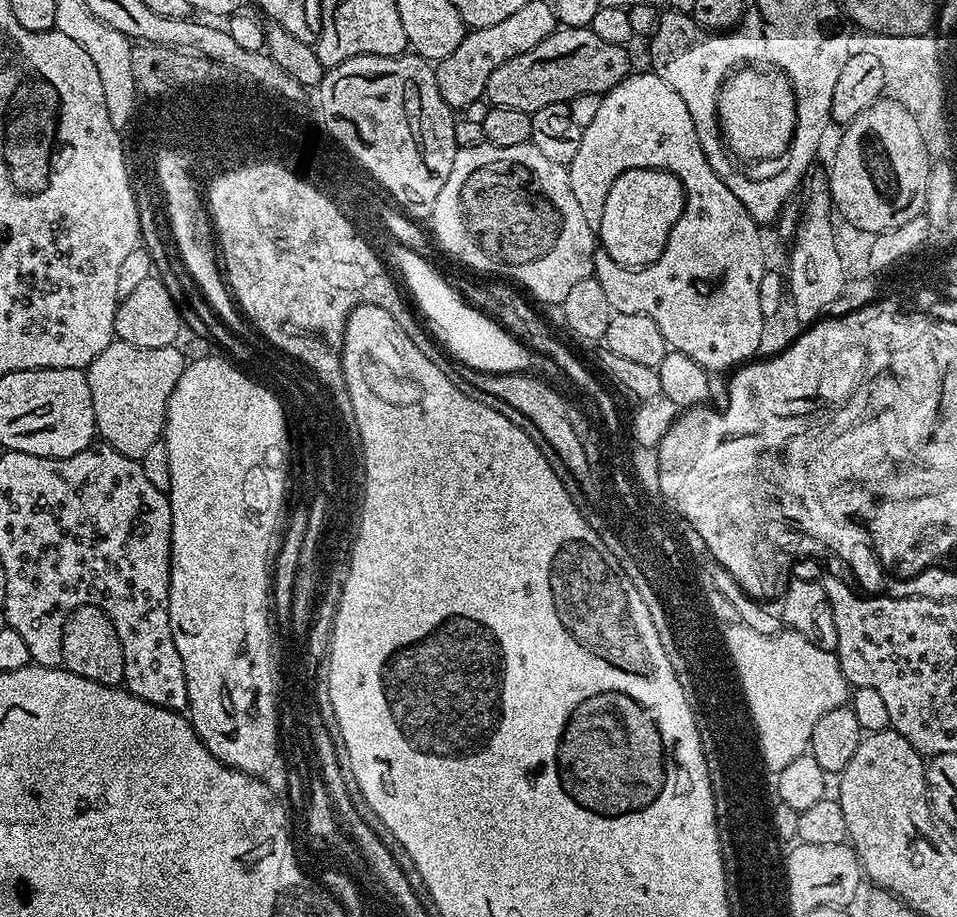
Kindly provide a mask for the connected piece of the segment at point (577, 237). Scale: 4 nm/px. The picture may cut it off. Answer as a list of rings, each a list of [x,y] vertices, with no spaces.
[[[481,142],[457,147],[454,166],[450,170],[450,178],[446,178],[446,186],[442,186],[442,191],[438,193],[438,198],[432,207],[430,223],[432,223],[430,232],[435,243],[440,243],[454,259],[461,260],[466,267],[473,268],[476,272],[489,272],[492,278],[503,278],[505,281],[519,286],[536,302],[541,300],[544,304],[563,305],[566,294],[570,294],[573,286],[577,282],[582,282],[582,278],[593,275],[592,267],[598,251],[597,233],[594,231],[594,226],[590,222],[586,222],[586,218],[578,206],[578,201],[574,199],[574,190],[570,190],[567,167],[558,162],[550,162],[550,158],[546,158],[546,154],[542,154],[542,150],[538,150],[530,142],[518,146],[494,146],[487,142]]]

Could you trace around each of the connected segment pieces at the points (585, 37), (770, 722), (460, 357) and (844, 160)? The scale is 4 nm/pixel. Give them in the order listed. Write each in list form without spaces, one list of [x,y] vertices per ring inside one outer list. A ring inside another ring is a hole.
[[[557,27],[534,50],[510,58],[488,79],[487,99],[498,108],[513,108],[529,114],[542,106],[563,104],[583,92],[608,92],[629,75],[627,47],[602,42],[591,27]]]
[[[729,624],[723,629],[722,644],[730,657],[738,687],[744,693],[752,727],[756,729],[758,756],[772,774],[786,770],[794,758],[809,751],[814,722],[850,700],[850,685],[842,674],[835,652],[827,652],[802,634],[781,630],[775,636],[758,634],[744,624]]]
[[[401,249],[399,251],[400,260],[398,262],[397,275],[405,289],[412,294],[415,302],[426,316],[429,331],[441,340],[445,351],[463,367],[471,368],[472,371],[488,373],[516,373],[525,372],[531,369],[531,365],[536,361],[535,355],[525,344],[509,333],[498,321],[493,319],[484,310],[475,308],[468,304],[444,279],[441,274],[428,262],[428,258],[423,254],[414,253],[411,250]]]
[[[887,98],[875,100],[841,132],[844,133],[841,134],[840,145],[832,156],[832,169],[826,172],[826,179],[835,211],[839,215],[841,212],[844,222],[852,223],[858,230],[877,234],[904,226],[925,211],[930,161],[926,146],[922,142],[922,130],[918,130],[914,114],[910,114],[906,106]]]

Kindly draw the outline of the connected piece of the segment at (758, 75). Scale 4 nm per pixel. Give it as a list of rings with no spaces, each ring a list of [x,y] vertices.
[[[746,66],[733,71],[720,88],[716,116],[720,120],[724,143],[737,161],[779,161],[788,151],[796,125],[796,99],[792,84],[779,70]]]

